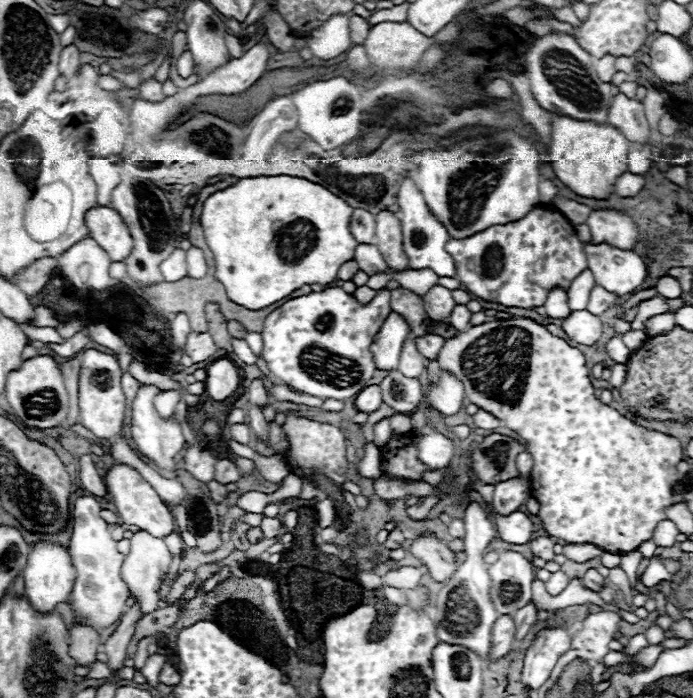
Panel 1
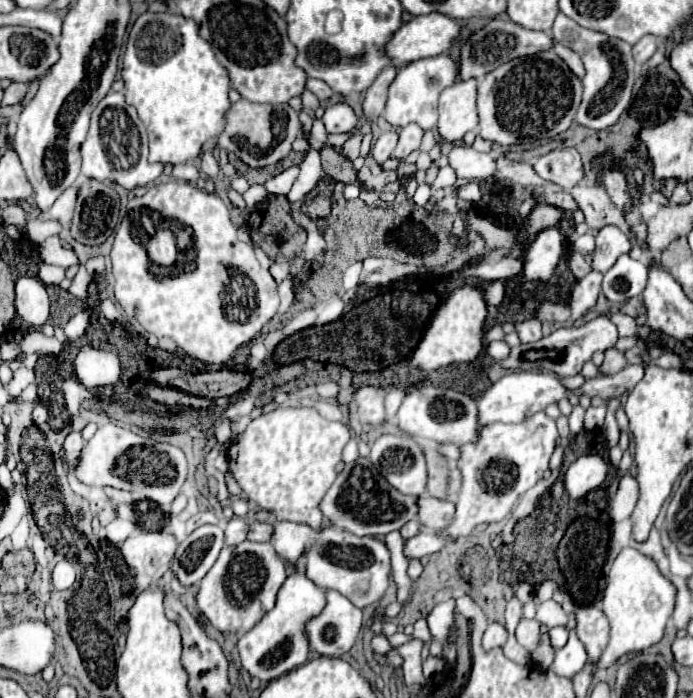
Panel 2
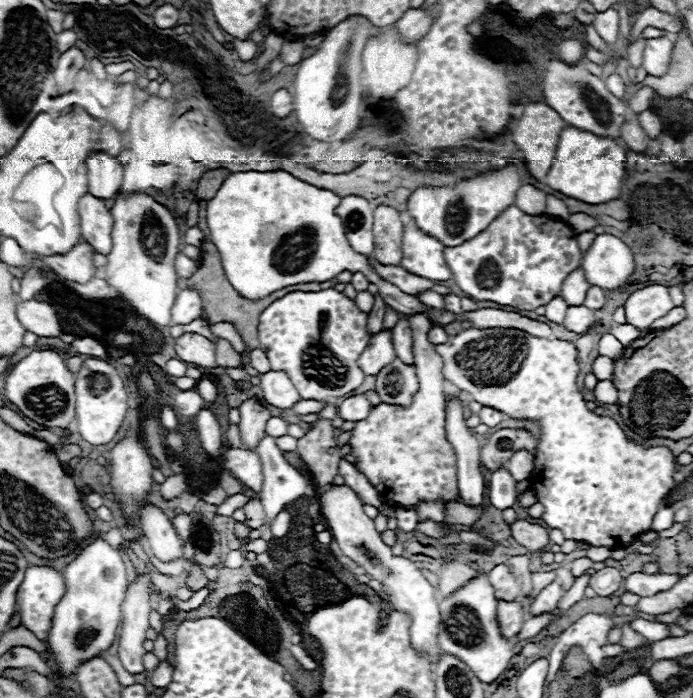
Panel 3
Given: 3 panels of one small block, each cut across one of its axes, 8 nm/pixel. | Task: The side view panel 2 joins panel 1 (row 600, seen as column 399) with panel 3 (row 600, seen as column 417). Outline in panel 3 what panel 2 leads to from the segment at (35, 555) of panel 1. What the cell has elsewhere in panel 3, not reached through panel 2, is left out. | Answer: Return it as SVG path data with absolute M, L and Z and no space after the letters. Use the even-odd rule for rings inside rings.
M28 566L24 582L16 592L16 608L22 624L40 640L50 630L56 604L66 594L62 572L52 566Z

